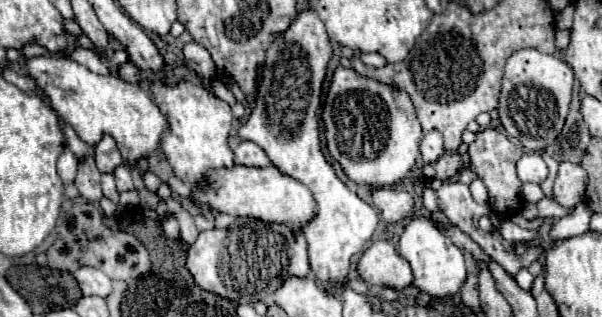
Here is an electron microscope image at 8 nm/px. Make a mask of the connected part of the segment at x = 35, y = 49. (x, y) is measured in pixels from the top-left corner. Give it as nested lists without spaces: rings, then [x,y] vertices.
[[[26,44],[22,50],[22,56],[24,58],[34,58],[34,56],[46,56],[46,54],[50,54],[50,56],[62,56],[62,54],[52,54],[52,52],[48,52],[46,48],[42,48],[42,46],[38,46],[38,44]]]

